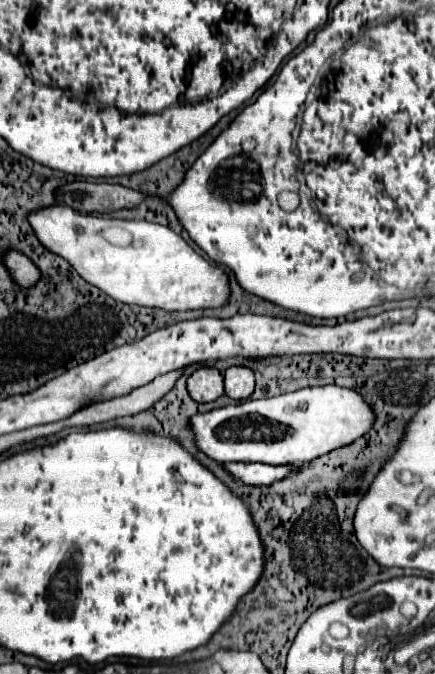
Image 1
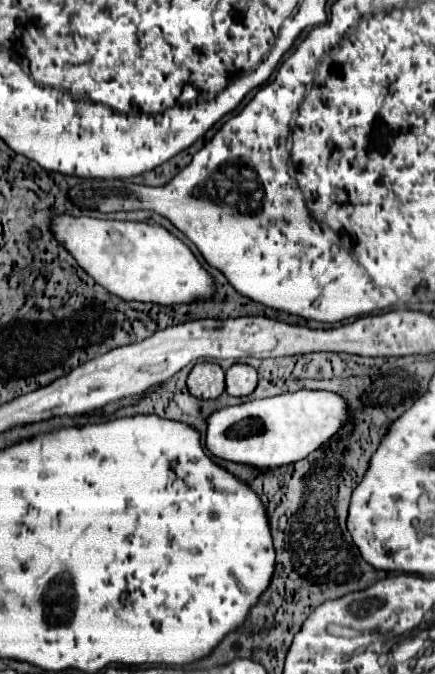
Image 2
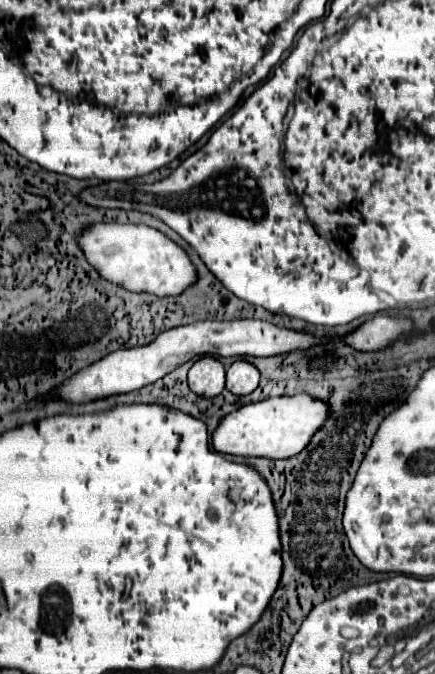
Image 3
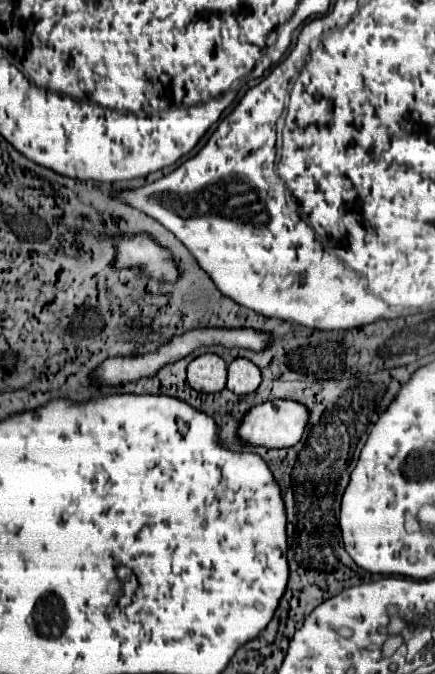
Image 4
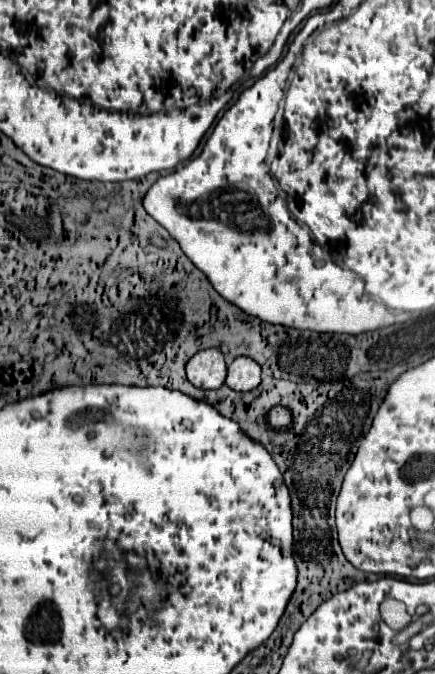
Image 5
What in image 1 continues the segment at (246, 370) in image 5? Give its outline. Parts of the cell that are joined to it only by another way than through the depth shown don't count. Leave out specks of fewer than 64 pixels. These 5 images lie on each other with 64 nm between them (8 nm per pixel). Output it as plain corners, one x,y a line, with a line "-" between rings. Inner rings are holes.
232,366
224,372
224,390
232,400
248,400
254,392
254,372
246,366

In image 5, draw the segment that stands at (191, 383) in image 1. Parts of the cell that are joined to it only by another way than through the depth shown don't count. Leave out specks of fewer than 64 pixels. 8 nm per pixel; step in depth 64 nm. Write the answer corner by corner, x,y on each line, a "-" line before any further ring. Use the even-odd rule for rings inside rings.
220,350
196,352
186,364
188,380
200,390
218,390
226,380
226,360

